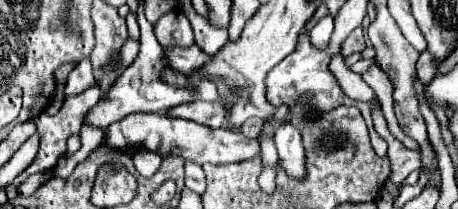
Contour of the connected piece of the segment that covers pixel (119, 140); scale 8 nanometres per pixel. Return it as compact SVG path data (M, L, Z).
M129 114L121 122L113 122L105 130L105 146L115 146L121 150L131 152L133 146L145 146L157 154L179 154L185 160L193 160L197 164L227 164L227 162L241 162L253 156L261 156L261 146L257 140L245 138L241 132L231 132L225 128L209 130L203 124L189 122L183 118L169 118L167 114Z

